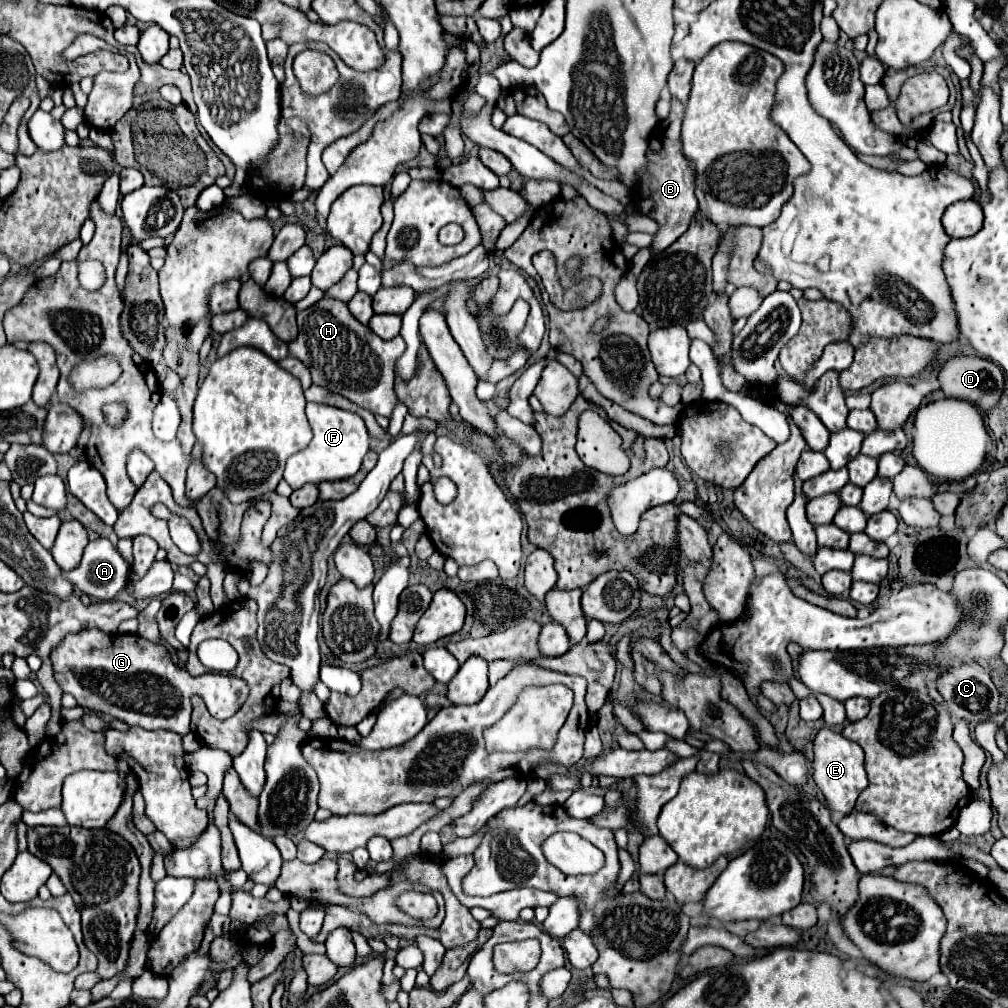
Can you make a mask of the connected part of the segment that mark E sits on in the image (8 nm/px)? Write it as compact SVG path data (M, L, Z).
M823 728L815 736L813 752L815 752L813 780L817 788L823 792L827 808L831 812L841 812L841 816L847 816L853 810L861 790L865 790L867 786L867 774L863 768L863 750L859 748L859 744L843 738L839 732L831 728Z

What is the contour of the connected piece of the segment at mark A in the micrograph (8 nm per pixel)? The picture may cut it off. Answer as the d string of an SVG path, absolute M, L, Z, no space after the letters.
M97 538L87 544L81 564L75 570L63 572L63 574L71 580L71 584L75 586L77 592L89 594L91 598L97 598L97 600L113 600L117 596L117 592L123 590L127 584L129 564L123 560L123 556L117 552L117 548L107 538Z

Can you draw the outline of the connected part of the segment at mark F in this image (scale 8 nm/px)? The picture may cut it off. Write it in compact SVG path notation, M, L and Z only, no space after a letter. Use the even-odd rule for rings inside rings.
M307 404L305 412L313 428L313 440L305 450L293 454L287 460L287 468L283 476L287 484L293 490L297 490L305 484L319 484L325 480L345 480L355 476L361 468L365 454L369 452L369 434L363 418L353 412L339 410L325 404Z

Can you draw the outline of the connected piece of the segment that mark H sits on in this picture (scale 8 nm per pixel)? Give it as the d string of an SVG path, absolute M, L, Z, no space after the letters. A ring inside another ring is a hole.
M323 296L317 304L299 312L297 324L299 336L289 344L289 354L309 368L313 384L341 394L373 414L389 418L393 406L399 402L393 390L393 364L405 352L405 340L401 336L381 340L369 326L351 316L347 304L331 300L329 296Z

